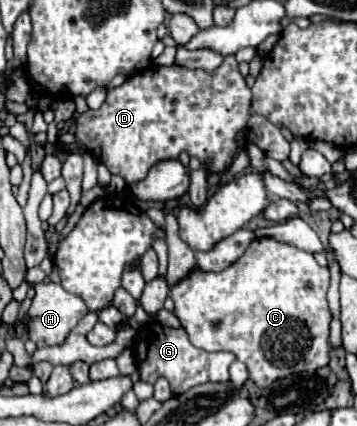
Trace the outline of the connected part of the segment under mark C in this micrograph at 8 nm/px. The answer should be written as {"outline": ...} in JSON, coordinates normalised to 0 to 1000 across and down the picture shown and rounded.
{"outline":[[[734,556],[711,561],[689,594],[627,636],[577,641],[543,627],[476,678],[476,697],[493,716],[487,739],[504,749],[549,815],[577,824],[650,824],[661,843],[695,862],[700,890],[723,908],[756,908],[784,885],[812,885],[829,871],[885,871],[919,857],[919,791],[930,754],[913,707],[919,669],[924,631],[891,622],[874,594]]]}

